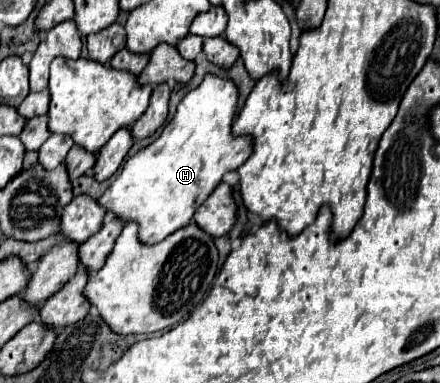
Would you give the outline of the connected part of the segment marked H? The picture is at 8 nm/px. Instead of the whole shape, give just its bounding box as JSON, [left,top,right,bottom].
[98,75,250,245]

